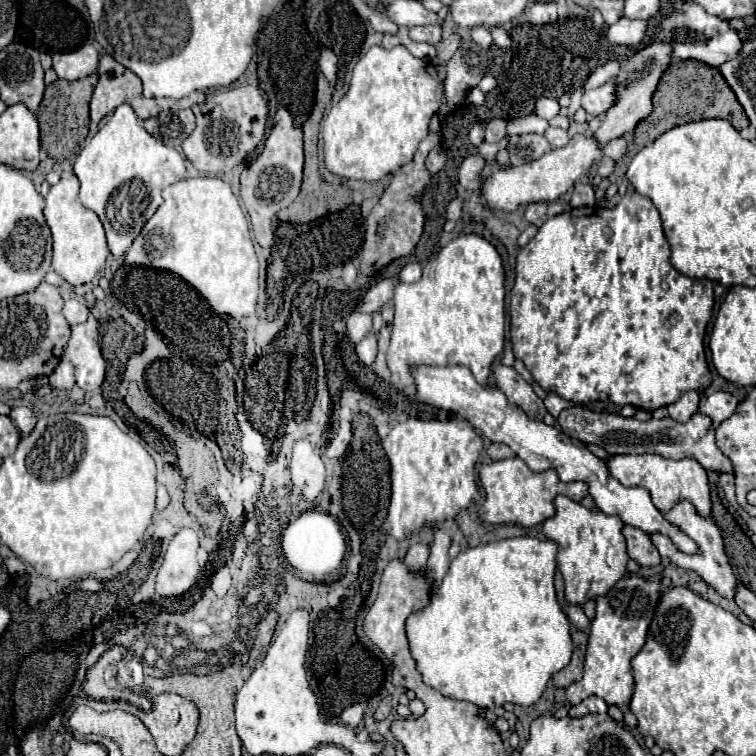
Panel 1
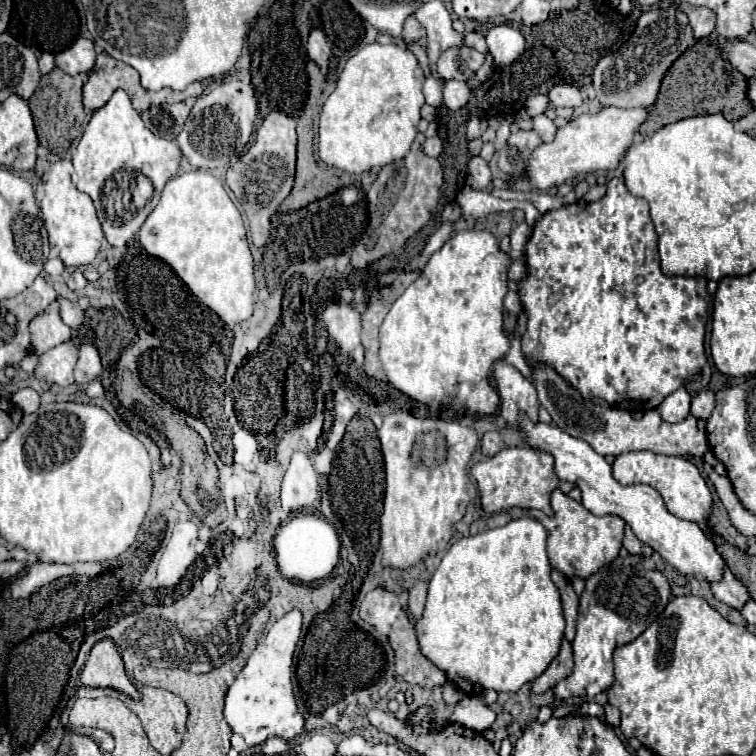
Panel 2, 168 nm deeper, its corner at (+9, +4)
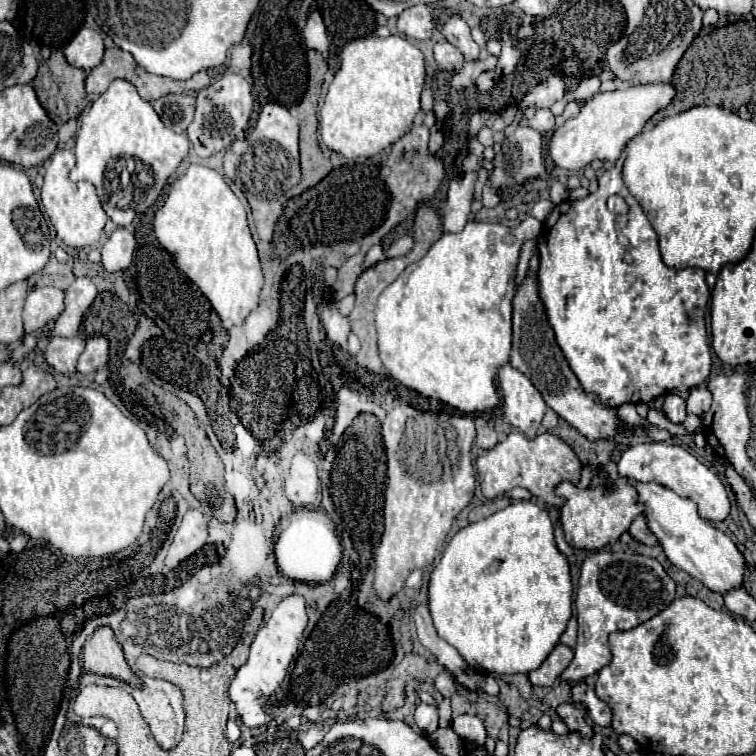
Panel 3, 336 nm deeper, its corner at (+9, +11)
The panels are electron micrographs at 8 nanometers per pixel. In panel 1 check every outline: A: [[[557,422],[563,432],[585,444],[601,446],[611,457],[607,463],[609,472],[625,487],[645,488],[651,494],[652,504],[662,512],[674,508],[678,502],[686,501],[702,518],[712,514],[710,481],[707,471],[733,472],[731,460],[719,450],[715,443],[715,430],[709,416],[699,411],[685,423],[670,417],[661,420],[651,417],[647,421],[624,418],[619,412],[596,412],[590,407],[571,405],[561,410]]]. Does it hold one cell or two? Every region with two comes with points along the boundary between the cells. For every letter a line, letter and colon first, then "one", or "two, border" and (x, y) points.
A: two, border (611, 456), (615, 454), (647, 452), (656, 453), (670, 459), (692, 457), (706, 471)

